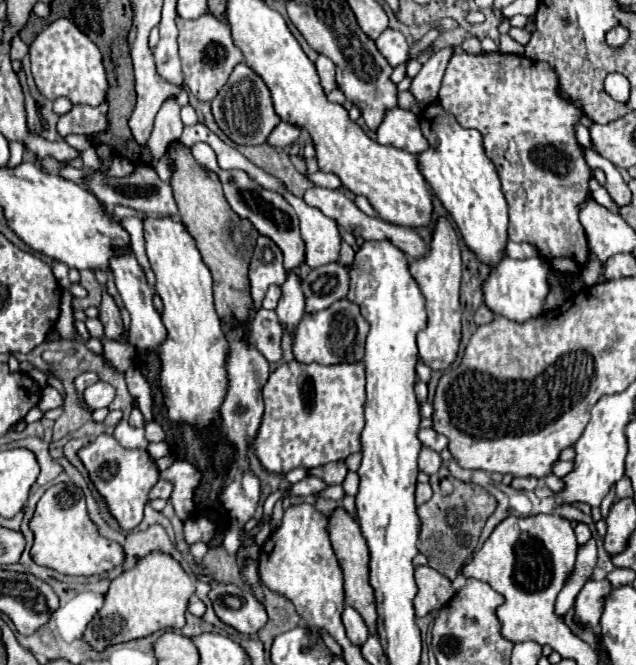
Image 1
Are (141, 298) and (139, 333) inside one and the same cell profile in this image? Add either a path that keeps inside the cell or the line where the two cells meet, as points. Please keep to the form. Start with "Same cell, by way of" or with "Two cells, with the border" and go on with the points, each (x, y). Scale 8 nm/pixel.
Same cell, by way of (137, 315)

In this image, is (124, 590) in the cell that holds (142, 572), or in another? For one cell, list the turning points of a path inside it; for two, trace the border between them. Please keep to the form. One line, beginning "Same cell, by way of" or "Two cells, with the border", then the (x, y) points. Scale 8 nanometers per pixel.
Same cell, by way of (129, 577)

